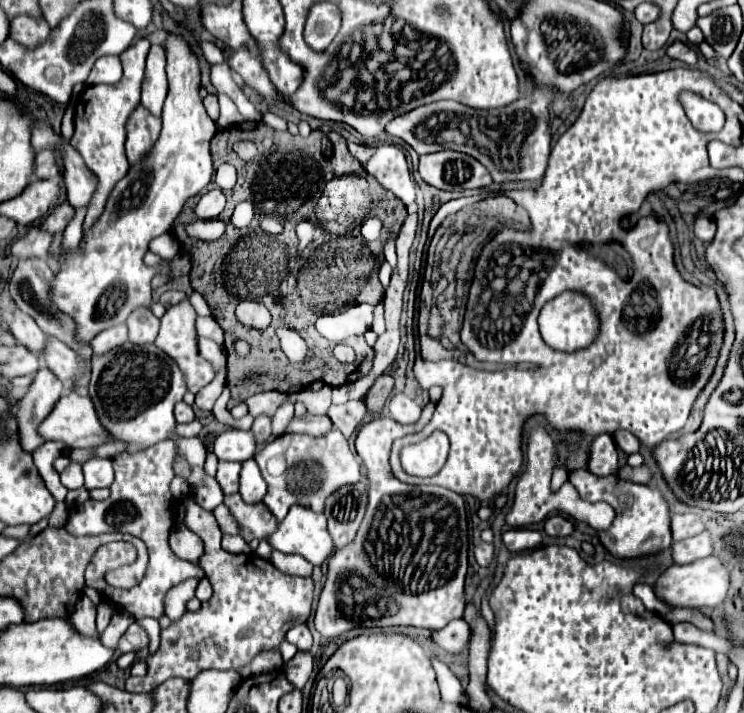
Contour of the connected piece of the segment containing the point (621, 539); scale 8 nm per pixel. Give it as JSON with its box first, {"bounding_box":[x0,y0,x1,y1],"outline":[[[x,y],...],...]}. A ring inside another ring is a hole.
{"bounding_box":[570,469,672,557],"outline":[[[578,469],[570,473],[570,483],[578,489],[580,495],[584,495],[584,501],[596,503],[604,501],[614,507],[616,519],[606,529],[600,533],[602,545],[616,557],[638,557],[638,555],[648,555],[656,553],[664,547],[670,547],[672,543],[672,533],[670,533],[670,509],[668,501],[664,495],[650,485],[638,485],[632,481],[624,481],[618,476],[610,475],[607,477],[596,477],[590,471]]]}

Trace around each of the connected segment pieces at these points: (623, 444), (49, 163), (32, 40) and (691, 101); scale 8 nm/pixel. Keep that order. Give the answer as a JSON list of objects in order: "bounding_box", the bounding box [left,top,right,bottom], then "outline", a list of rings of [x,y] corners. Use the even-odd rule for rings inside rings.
[{"bounding_box":[614,431,641,454],"outline":[[[616,431],[614,441],[620,449],[624,449],[627,454],[632,454],[640,451],[641,443],[636,436],[629,431]]]},{"bounding_box":[36,149,62,179],"outline":[[[44,149],[36,153],[36,177],[38,179],[58,179],[62,173],[62,167],[58,163],[56,151]]]},{"bounding_box":[10,15,50,47],"outline":[[[18,15],[10,23],[10,37],[18,39],[20,43],[26,43],[28,47],[42,43],[50,35],[50,25],[44,17],[30,17],[30,15]]]},{"bounding_box":[680,91,724,131],"outline":[[[682,91],[680,103],[696,129],[700,129],[700,131],[720,131],[722,129],[724,113],[716,103],[704,99],[692,91]]]}]

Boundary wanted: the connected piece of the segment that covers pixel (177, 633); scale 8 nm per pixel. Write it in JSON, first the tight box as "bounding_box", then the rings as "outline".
{"bounding_box":[126,497,312,693],"outline":[[[192,497],[186,499],[186,527],[204,541],[200,567],[214,587],[210,601],[202,603],[198,613],[186,611],[178,623],[162,631],[160,649],[148,657],[148,675],[126,681],[130,693],[150,693],[170,677],[194,679],[204,669],[238,669],[264,651],[278,647],[286,631],[300,621],[306,621],[312,607],[312,579],[280,573],[270,561],[254,553],[234,555],[220,545],[220,527],[210,511],[204,511]]]}

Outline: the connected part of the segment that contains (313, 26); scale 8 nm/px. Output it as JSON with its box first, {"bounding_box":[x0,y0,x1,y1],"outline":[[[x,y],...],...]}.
{"bounding_box":[304,1,342,51],"outline":[[[318,1],[310,7],[304,39],[314,51],[326,49],[336,37],[342,23],[342,11],[332,1]]]}

